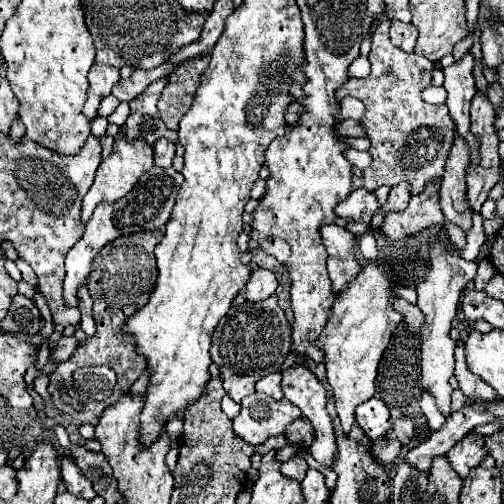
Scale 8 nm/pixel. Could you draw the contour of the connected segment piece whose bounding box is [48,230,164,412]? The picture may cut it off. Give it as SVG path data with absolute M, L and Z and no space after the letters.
M150 230L150 232L134 232L128 236L120 236L114 242L106 244L100 254L94 258L92 262L92 272L90 272L90 280L88 280L88 292L94 300L94 320L96 320L96 334L92 338L88 338L84 344L78 346L78 350L72 354L70 360L58 364L58 368L50 374L50 394L54 404L64 412L64 400L62 394L58 390L58 386L62 386L62 382L66 380L70 384L70 376L76 368L82 366L98 366L98 364L106 364L110 366L116 376L118 376L118 384L112 390L114 396L104 400L104 408L112 402L118 400L118 396L126 390L130 390L130 386L138 380L138 376L142 374L142 370L146 368L146 356L140 356L136 352L136 344L134 344L134 336L124 332L124 324L126 320L138 312L142 306L148 304L148 298L156 286L156 278L158 278L158 270L156 270L156 258L154 258L154 246L162 240L162 232L160 230Z

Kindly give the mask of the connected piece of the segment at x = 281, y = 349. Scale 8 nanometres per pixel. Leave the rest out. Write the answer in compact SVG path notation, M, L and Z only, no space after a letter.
M276 294L260 302L244 302L240 306L232 306L230 312L218 322L214 330L214 340L210 348L212 362L220 368L220 376L224 380L226 394L240 402L244 396L254 392L254 384L272 372L280 372L284 358L292 346L288 320L278 306Z

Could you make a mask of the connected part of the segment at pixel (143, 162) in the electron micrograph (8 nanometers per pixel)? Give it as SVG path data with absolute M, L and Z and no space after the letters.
M118 132L116 136L118 140L114 142L114 150L112 154L100 164L98 172L96 172L96 178L90 186L90 190L86 192L84 196L84 202L82 202L82 212L80 212L80 220L86 224L94 212L94 208L100 204L100 202L114 202L114 200L120 200L120 196L126 196L126 192L130 192L130 188L134 188L134 184L140 180L140 176L150 170L154 166L154 156L152 156L152 146L146 144L144 140L136 140L136 142L126 142L124 134Z

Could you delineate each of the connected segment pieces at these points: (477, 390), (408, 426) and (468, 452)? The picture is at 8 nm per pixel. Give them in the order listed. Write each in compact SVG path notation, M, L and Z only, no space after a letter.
M464 342L456 344L456 370L454 376L458 378L460 390L466 398L474 398L474 400L492 400L496 396L494 388L486 386L486 382L482 382L480 376L474 376L466 364L466 354L464 354Z
M404 418L404 420L394 420L394 426L392 430L388 432L386 440L398 440L402 446L406 446L414 436L414 424L410 418Z
M468 434L454 448L450 448L450 452L446 454L446 460L450 462L454 472L458 472L458 476L464 480L468 472L482 462L484 456L486 456L484 438Z

